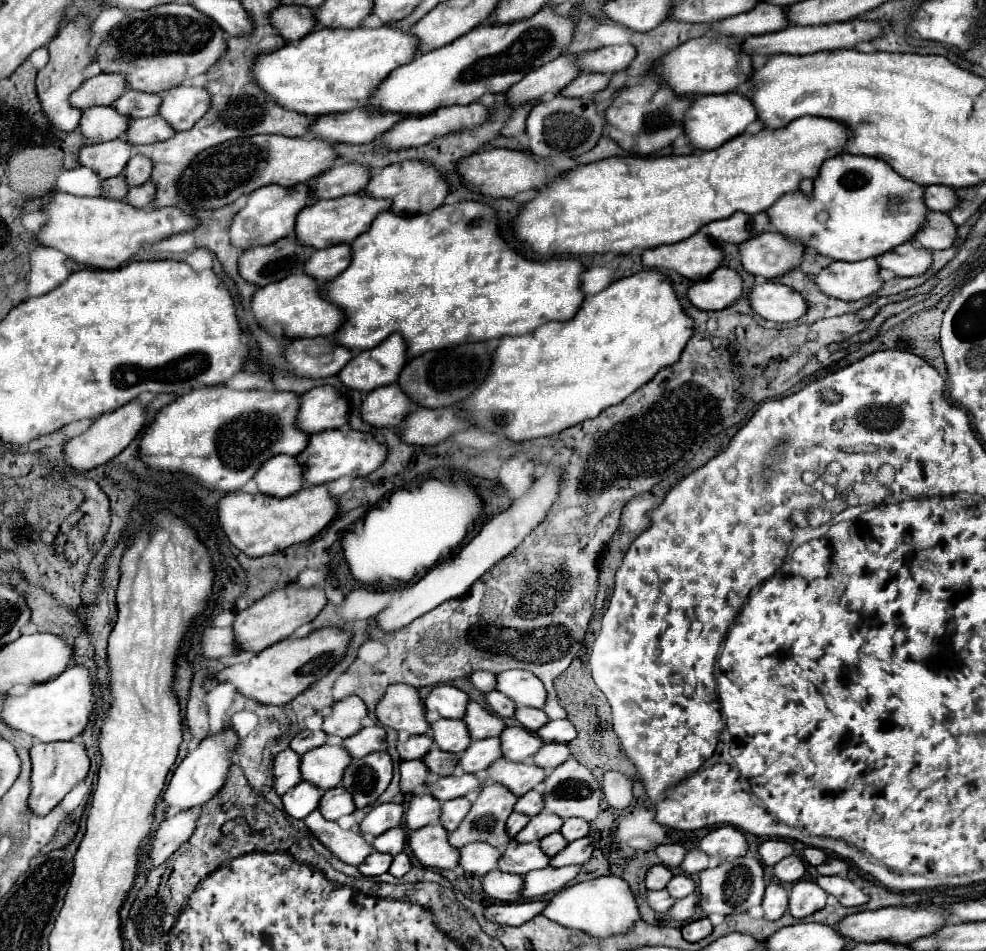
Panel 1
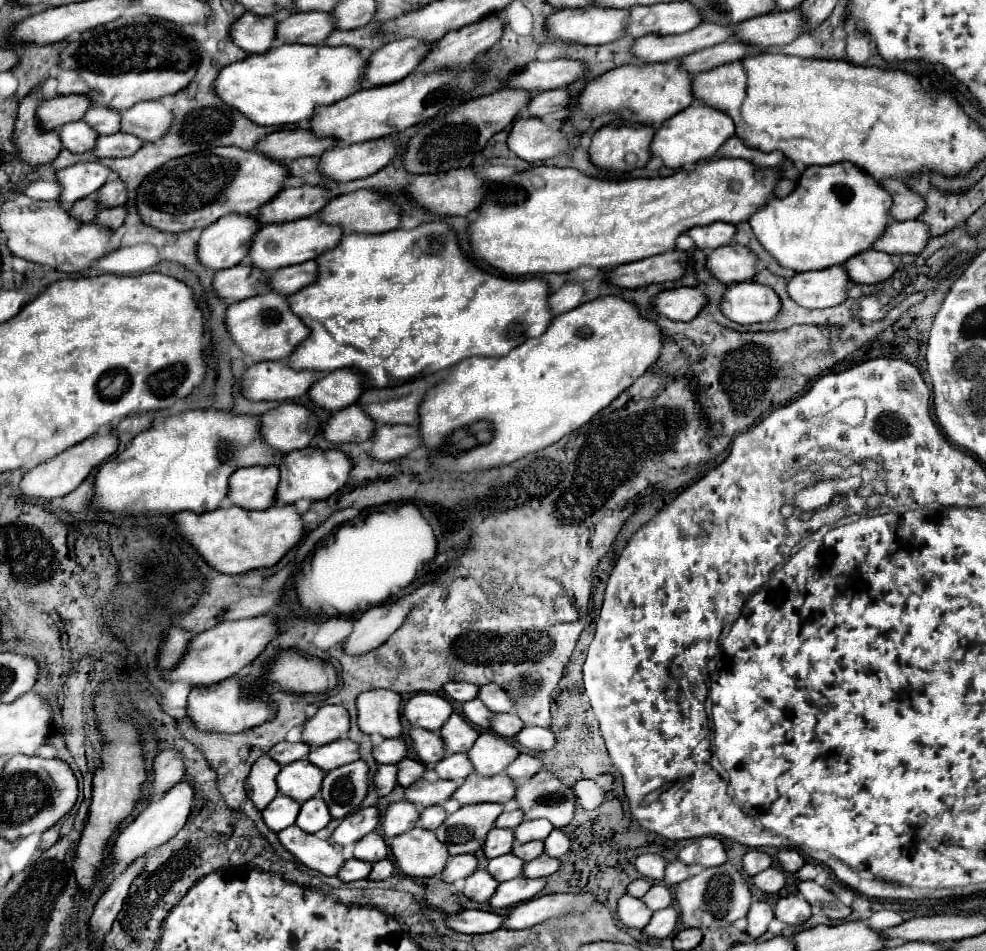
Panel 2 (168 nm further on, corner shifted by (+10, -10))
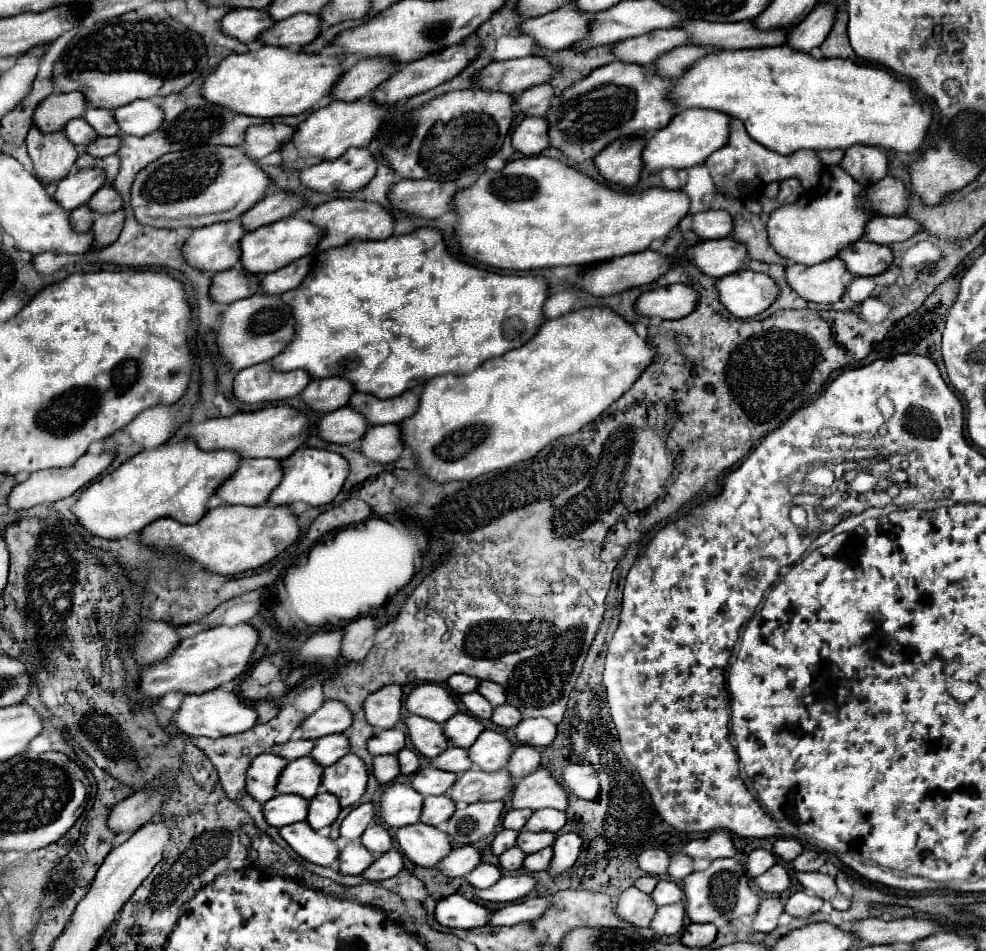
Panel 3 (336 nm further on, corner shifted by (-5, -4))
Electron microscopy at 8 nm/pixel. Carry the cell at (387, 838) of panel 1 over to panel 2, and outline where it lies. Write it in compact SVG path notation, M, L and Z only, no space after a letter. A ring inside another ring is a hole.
M370 832L354 844L354 858L364 860L364 862L374 864L378 860L384 860L386 854L388 854L388 846L378 832Z

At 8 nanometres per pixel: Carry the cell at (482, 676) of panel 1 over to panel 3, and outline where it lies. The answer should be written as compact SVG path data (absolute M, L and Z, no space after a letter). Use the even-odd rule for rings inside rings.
M453 674L449 680L447 680L449 688L455 690L457 694L467 694L467 692L475 692L479 688L479 680L475 680L473 676L467 676L467 674Z

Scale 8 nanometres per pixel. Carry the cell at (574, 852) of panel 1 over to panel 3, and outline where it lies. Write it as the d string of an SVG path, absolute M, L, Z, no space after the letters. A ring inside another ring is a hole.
M543 848L543 852L535 852L535 854L529 854L523 862L523 868L525 872L541 872L541 870L547 870L549 864L553 860L553 850L551 848Z

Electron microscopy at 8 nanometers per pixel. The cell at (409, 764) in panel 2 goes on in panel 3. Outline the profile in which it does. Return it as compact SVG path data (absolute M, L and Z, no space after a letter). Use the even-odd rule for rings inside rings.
M403 748L397 754L397 758L399 758L399 764L401 764L401 774L411 776L411 774L415 774L415 770L419 770L419 756L413 750Z

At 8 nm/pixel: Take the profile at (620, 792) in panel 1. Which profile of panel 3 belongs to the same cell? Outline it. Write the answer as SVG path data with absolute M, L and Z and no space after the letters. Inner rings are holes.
M571 764L563 770L565 786L585 800L595 800L599 796L599 778L589 764Z

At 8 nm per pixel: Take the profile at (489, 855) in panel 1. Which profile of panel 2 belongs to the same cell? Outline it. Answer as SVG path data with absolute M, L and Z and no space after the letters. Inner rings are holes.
M460 854L460 856L450 856L444 870L440 872L440 878L444 882L456 882L462 878L468 878L476 870L476 856L474 854Z

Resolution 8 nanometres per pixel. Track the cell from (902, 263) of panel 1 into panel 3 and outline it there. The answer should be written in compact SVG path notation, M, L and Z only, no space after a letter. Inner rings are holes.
M859 240L839 252L847 270L857 276L879 276L893 264L893 252L889 246Z

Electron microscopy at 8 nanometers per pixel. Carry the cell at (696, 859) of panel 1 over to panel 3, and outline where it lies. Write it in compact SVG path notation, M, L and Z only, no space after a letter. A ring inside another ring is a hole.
M675 854L671 856L671 864L669 864L669 876L673 880L683 880L683 876L689 876L693 872L693 858L685 856L685 854Z

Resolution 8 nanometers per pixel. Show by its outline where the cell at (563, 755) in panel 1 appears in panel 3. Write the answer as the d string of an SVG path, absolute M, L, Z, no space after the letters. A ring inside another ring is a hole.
M517 746L509 760L509 772L513 778L523 778L541 766L541 752L531 746Z

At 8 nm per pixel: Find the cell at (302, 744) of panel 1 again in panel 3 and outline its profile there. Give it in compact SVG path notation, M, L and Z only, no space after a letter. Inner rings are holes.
M291 740L291 742L285 742L285 744L275 744L271 748L271 752L285 758L285 760L297 760L297 758L309 756L313 746L315 746L313 740L295 740L295 742Z

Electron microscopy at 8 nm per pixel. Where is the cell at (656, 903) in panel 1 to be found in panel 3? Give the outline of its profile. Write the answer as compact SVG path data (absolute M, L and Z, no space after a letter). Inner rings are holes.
M633 886L621 894L617 904L617 914L633 926L649 926L655 912L657 904L651 900L651 894L643 894Z

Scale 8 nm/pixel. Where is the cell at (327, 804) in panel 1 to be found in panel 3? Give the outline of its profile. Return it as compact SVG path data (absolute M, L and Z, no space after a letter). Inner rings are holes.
M321 792L315 798L311 798L311 802L309 802L307 822L313 830L319 830L319 828L331 826L337 820L339 812L341 812L341 806L335 800L335 796L331 796L329 792Z

